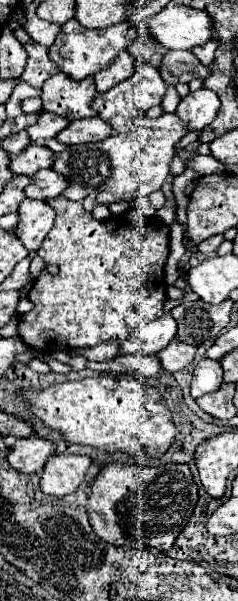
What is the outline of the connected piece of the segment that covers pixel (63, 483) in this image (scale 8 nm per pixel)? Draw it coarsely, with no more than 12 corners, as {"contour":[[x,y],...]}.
{"contour":[[74,453],[52,455],[40,487],[64,497],[76,491],[92,459]]}

